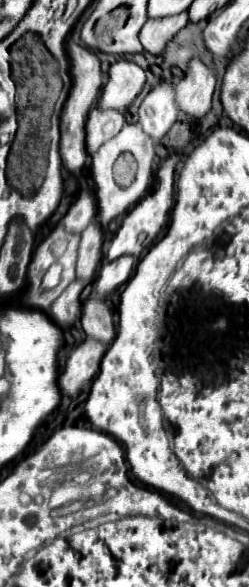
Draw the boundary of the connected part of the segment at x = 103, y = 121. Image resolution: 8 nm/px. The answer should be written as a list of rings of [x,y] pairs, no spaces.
[[[92,108],[88,114],[86,122],[86,148],[88,152],[96,152],[100,144],[104,144],[108,138],[116,136],[120,128],[124,126],[126,118],[120,110],[102,110],[102,108]]]

